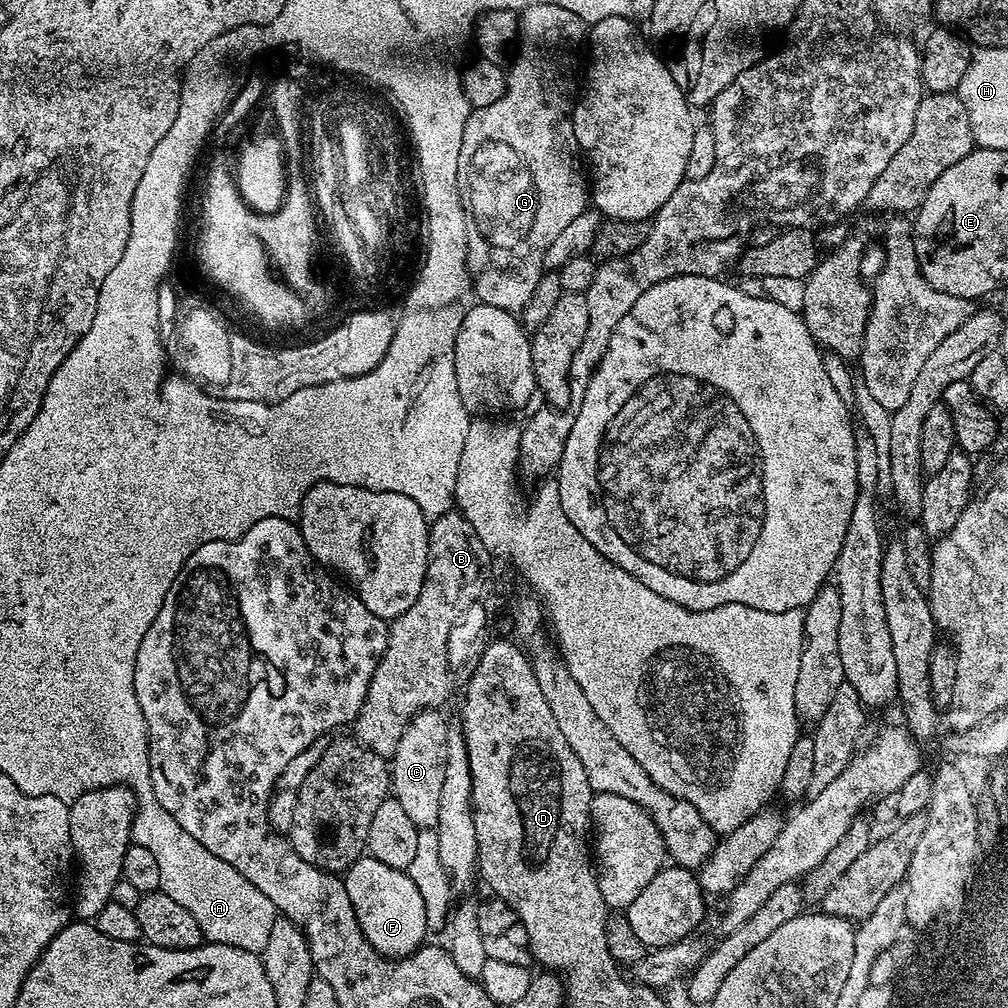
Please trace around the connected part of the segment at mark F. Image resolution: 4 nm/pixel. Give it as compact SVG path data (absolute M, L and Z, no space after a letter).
M362 856L345 871L343 881L360 931L379 954L402 958L412 955L425 943L429 929L424 900L403 869Z

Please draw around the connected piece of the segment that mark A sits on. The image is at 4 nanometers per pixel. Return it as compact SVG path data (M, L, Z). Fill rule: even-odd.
M153 808L152 816L137 815L134 824L137 829L144 828L142 842L158 858L159 891L190 912L205 941L259 953L272 926L266 894L238 874L234 866L206 850L204 843L195 840L167 810Z

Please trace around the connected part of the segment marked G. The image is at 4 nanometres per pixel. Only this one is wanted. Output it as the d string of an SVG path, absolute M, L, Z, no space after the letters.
M551 2L533 3L532 7L519 13L518 19L520 57L513 62L509 72L507 69L502 96L490 106L469 111L466 130L462 130L456 175L460 203L470 217L468 275L472 277L472 292L479 303L500 307L513 314L530 302L534 288L538 286L547 248L590 204L590 180L572 125L578 84L576 88L576 76L568 72L568 52L564 49L564 43L579 34L581 25L571 12Z

